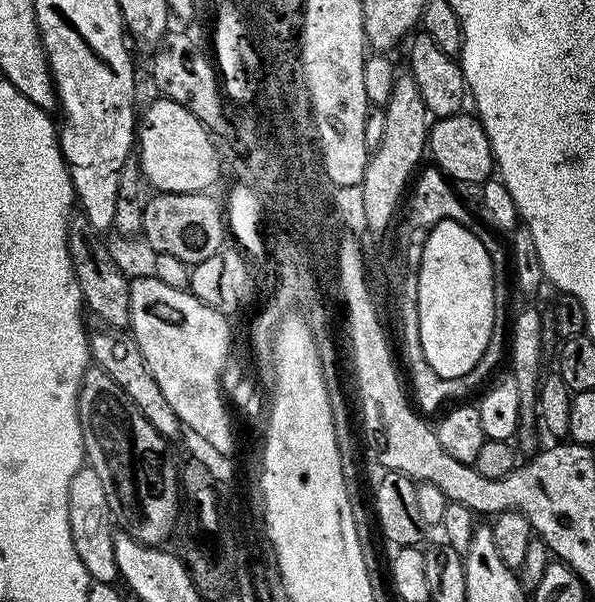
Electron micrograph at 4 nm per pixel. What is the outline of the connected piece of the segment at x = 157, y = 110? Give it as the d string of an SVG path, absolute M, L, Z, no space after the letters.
M164 96L158 99L139 118L139 154L141 150L141 170L145 173L146 180L154 186L154 191L163 194L200 194L208 191L213 188L209 186L215 185L221 174L221 158L217 155L218 143L214 135L209 133L203 123L195 120L195 116L191 116L191 112L183 108L183 104L175 104Z

